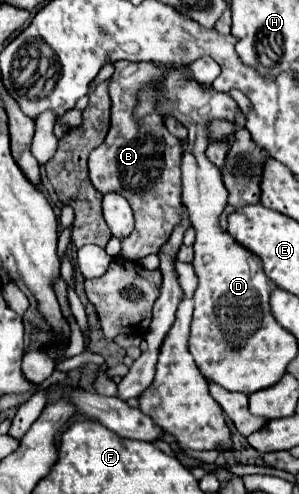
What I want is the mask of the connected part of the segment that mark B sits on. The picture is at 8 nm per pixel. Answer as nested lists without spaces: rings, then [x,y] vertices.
[[[118,60],[114,64],[114,74],[110,78],[110,100],[112,100],[112,124],[108,130],[106,140],[90,154],[88,166],[90,166],[90,180],[92,184],[102,192],[118,192],[122,194],[132,210],[134,210],[134,230],[130,232],[130,236],[126,240],[122,240],[122,252],[120,258],[122,260],[137,261],[148,254],[156,254],[162,244],[168,240],[172,228],[178,224],[178,214],[180,214],[180,156],[182,156],[182,144],[178,138],[174,138],[162,122],[162,116],[158,114],[150,114],[142,120],[136,120],[132,116],[132,108],[136,106],[136,96],[138,90],[144,84],[150,84],[152,80],[158,80],[160,76],[160,68],[156,64],[150,62],[128,62],[128,60]]]

